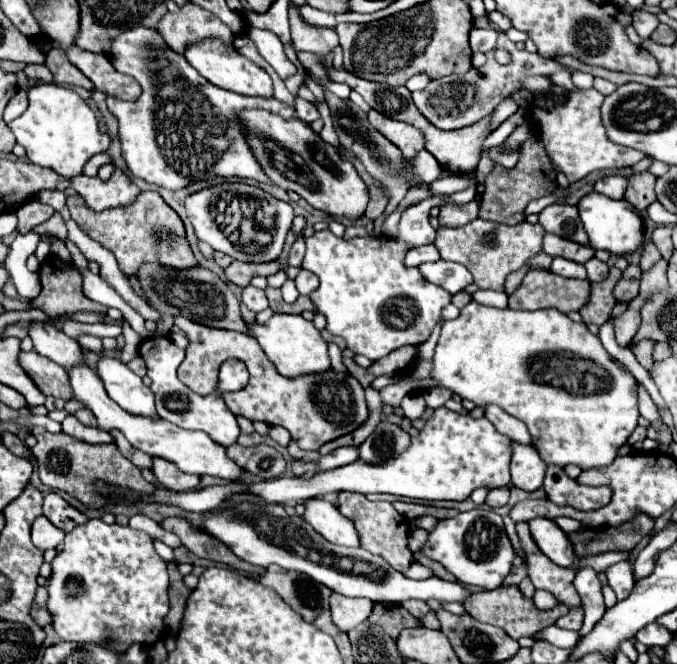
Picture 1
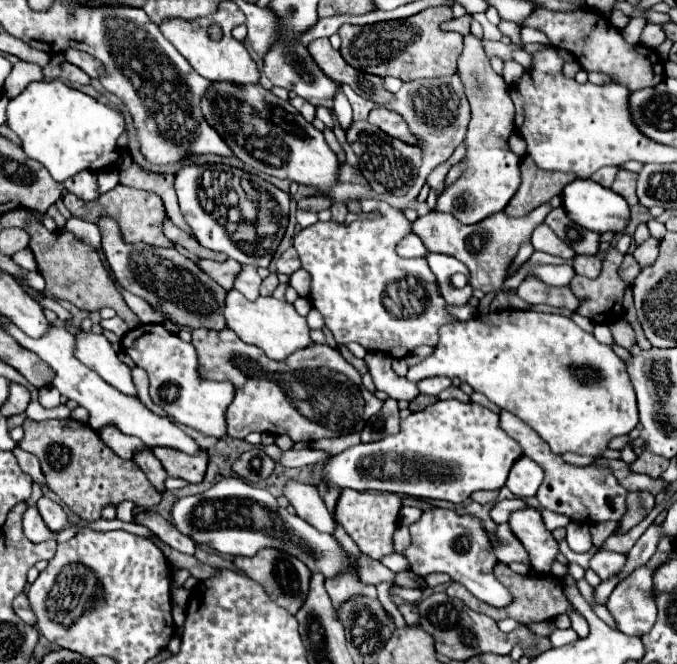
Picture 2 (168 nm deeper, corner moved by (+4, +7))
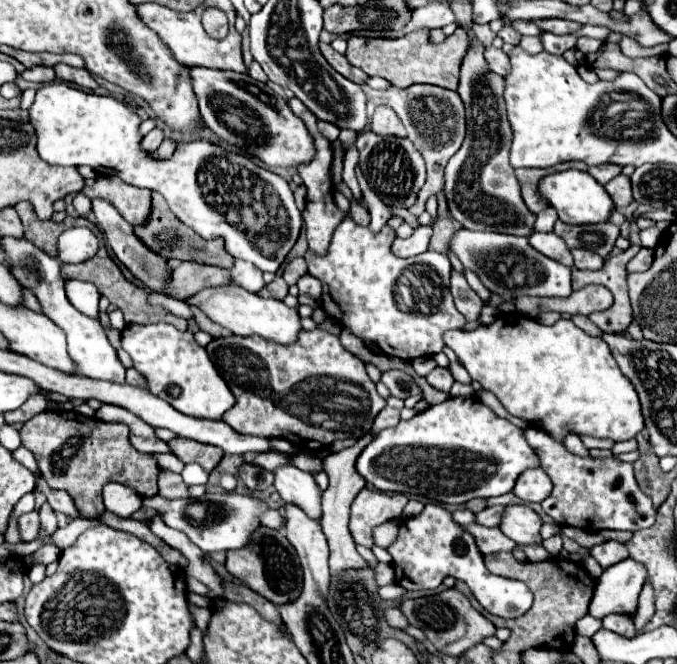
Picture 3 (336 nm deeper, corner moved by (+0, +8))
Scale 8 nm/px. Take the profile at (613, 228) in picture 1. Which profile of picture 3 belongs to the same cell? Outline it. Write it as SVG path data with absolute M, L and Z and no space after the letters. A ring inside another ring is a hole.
M568 169L568 171L560 171L560 173L542 177L538 181L538 193L540 193L540 197L544 197L544 201L550 207L556 209L558 219L568 225L608 221L608 215L614 209L614 203L610 201L604 187L598 181L594 181L594 177L590 177L586 171L578 171L578 169Z

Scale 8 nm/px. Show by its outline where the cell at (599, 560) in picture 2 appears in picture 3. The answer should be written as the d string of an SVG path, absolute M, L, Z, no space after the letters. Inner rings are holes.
M606 541L606 543L600 543L600 545L594 545L590 549L592 557L606 569L622 559L628 557L628 549L624 543L618 543L618 541Z

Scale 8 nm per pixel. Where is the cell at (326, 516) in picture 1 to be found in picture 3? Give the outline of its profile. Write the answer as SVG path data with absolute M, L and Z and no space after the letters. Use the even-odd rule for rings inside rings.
M280 465L274 469L274 487L286 503L302 507L310 517L322 517L322 493L312 473L302 473L300 469L294 469L294 465Z

